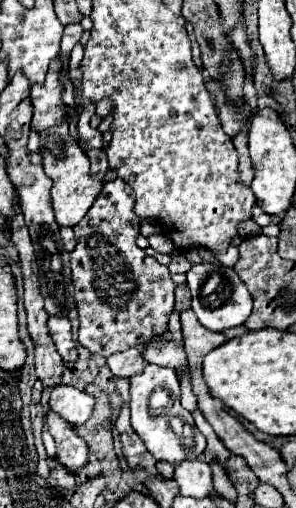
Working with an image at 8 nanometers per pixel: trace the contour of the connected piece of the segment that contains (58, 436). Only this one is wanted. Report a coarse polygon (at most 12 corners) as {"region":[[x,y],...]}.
{"region":[[48,407],[46,421],[58,447],[58,461],[76,471],[88,447],[66,419]]}

